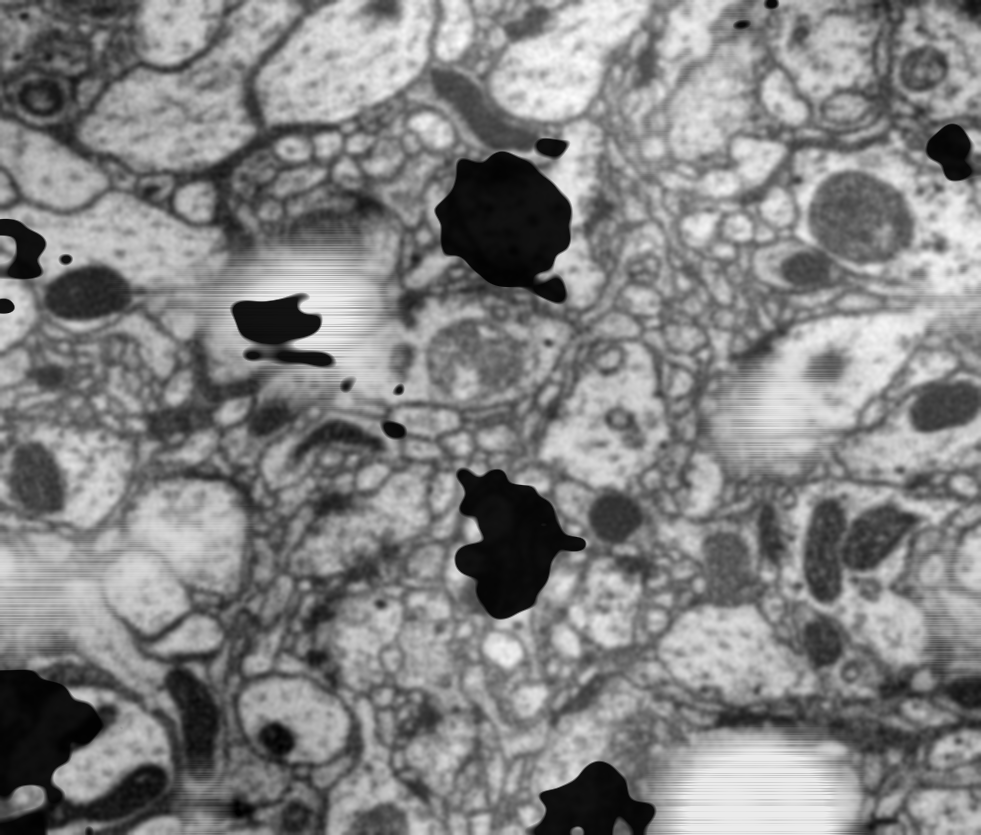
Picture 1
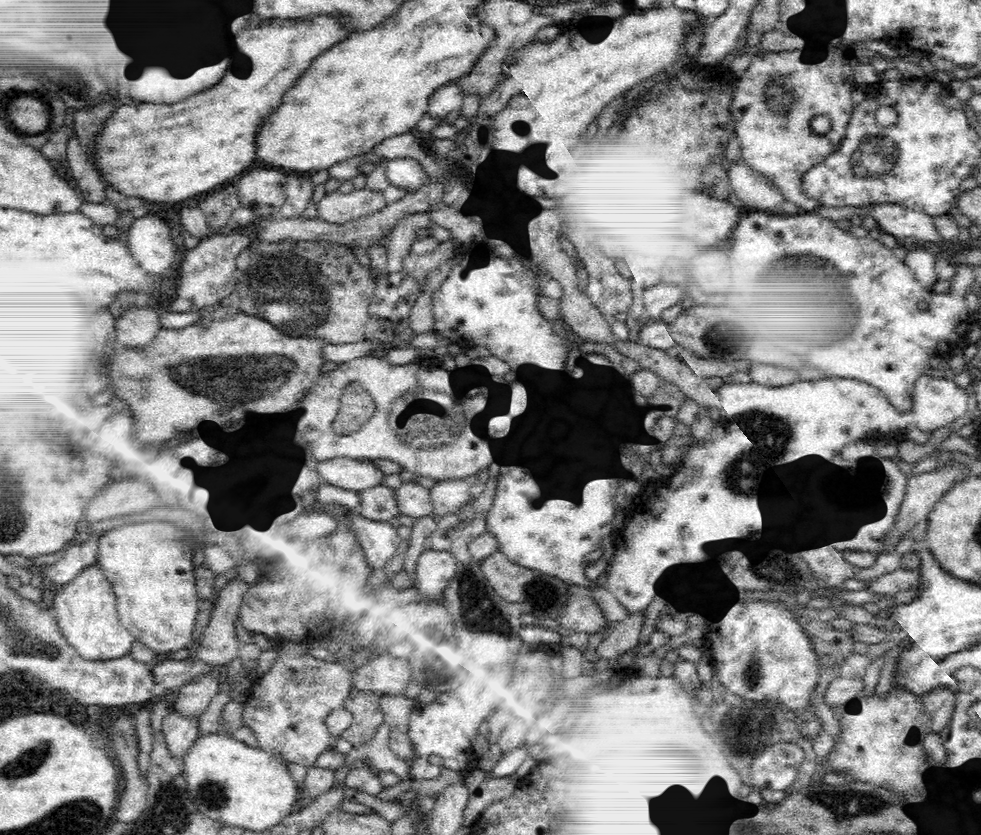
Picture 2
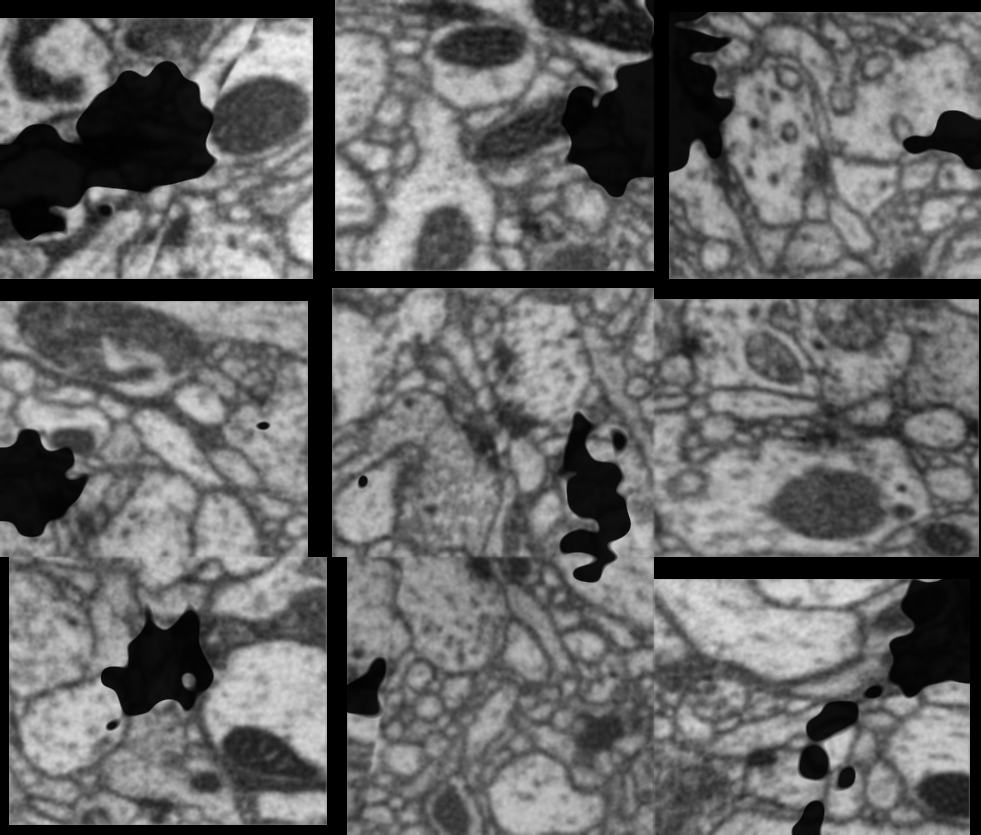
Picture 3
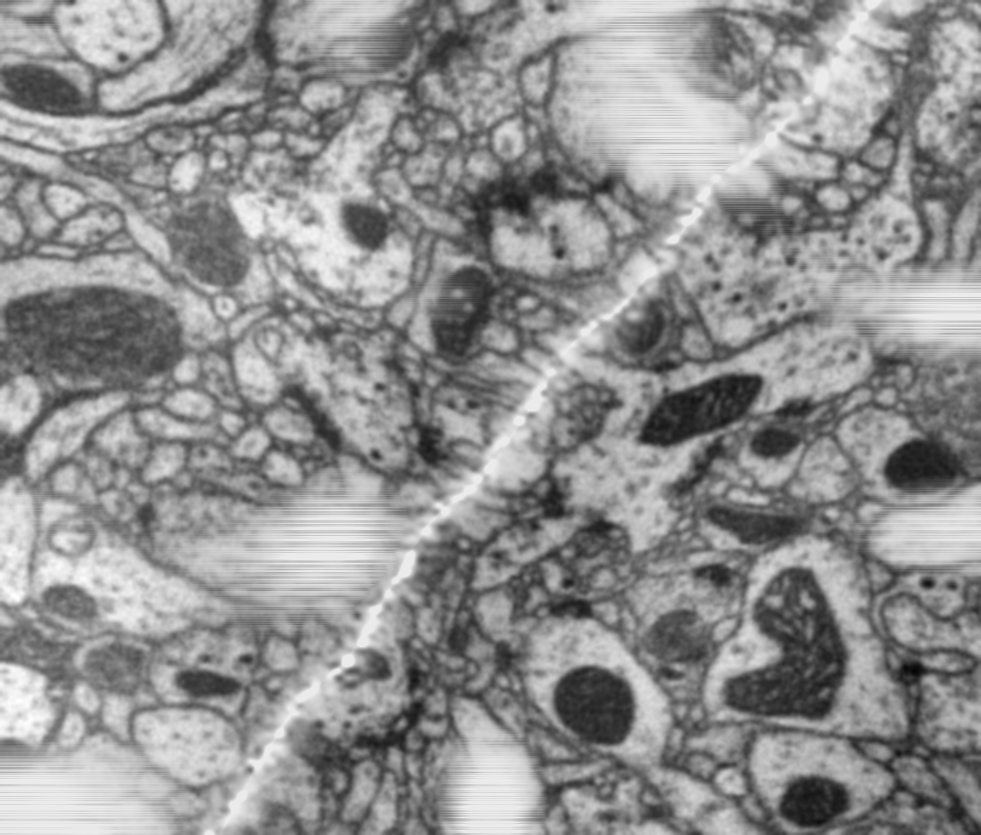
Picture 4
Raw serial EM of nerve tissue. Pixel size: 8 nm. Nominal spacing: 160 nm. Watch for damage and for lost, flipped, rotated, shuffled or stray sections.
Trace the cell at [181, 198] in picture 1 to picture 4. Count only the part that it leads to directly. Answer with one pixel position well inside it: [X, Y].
[66, 201]

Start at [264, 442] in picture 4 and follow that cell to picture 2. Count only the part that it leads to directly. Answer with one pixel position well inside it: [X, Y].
[378, 504]

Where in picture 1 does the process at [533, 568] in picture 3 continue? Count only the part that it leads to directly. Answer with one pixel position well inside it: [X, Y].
[484, 1]

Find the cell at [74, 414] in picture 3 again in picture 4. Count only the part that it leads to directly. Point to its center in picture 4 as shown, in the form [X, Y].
[120, 438]

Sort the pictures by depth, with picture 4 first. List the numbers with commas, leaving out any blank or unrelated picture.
4, 3, 2, 1

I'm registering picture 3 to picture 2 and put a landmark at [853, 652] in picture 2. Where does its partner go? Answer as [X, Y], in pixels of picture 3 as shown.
[480, 201]

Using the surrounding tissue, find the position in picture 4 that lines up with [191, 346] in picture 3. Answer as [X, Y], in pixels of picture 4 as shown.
[36, 323]

